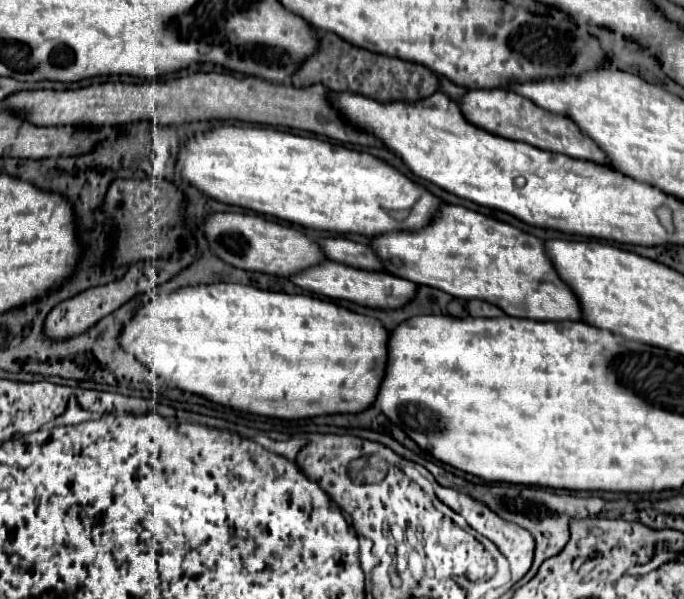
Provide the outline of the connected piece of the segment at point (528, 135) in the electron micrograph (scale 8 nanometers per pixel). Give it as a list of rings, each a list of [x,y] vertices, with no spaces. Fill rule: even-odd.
[[[471,89],[459,99],[459,107],[461,107],[467,121],[471,121],[473,125],[477,125],[481,129],[487,129],[493,135],[523,141],[523,143],[529,143],[533,147],[553,151],[553,153],[563,153],[563,155],[569,155],[575,159],[589,159],[595,163],[607,163],[607,157],[603,155],[603,151],[599,151],[599,147],[593,141],[589,141],[571,119],[551,115],[549,111],[543,111],[535,103],[531,103],[531,101],[511,93],[511,91]]]

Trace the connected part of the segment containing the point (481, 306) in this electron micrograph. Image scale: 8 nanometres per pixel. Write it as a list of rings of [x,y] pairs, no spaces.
[[[471,299],[467,301],[467,311],[471,317],[501,317],[503,311],[487,301],[481,301],[481,299]]]

